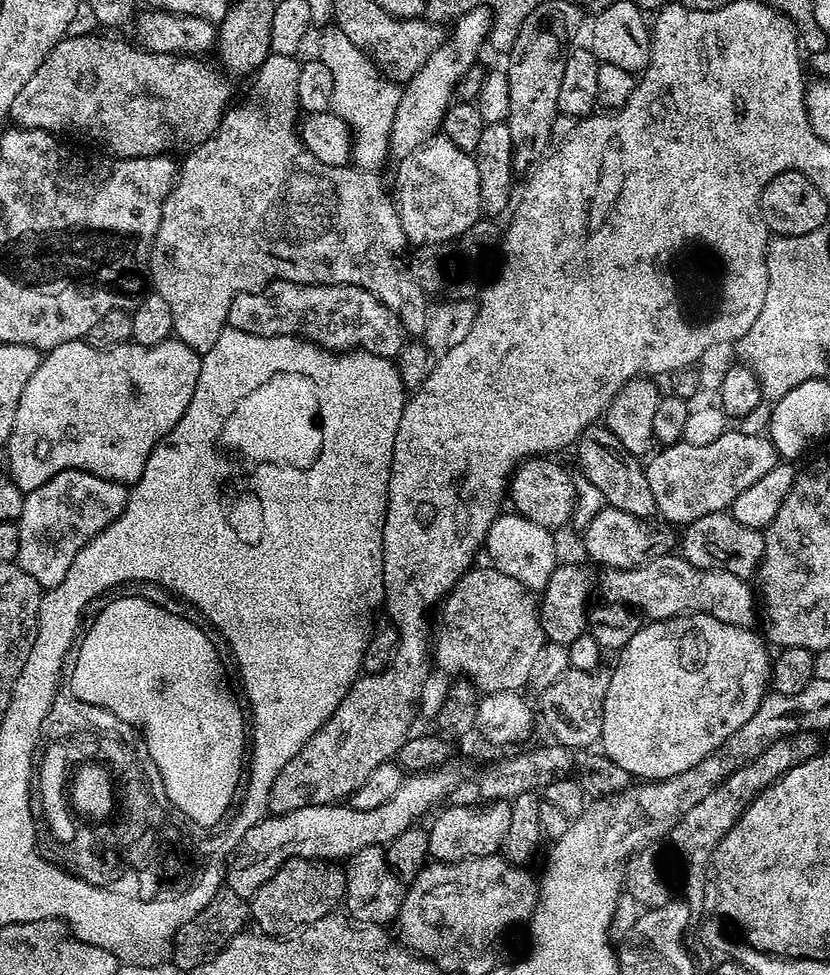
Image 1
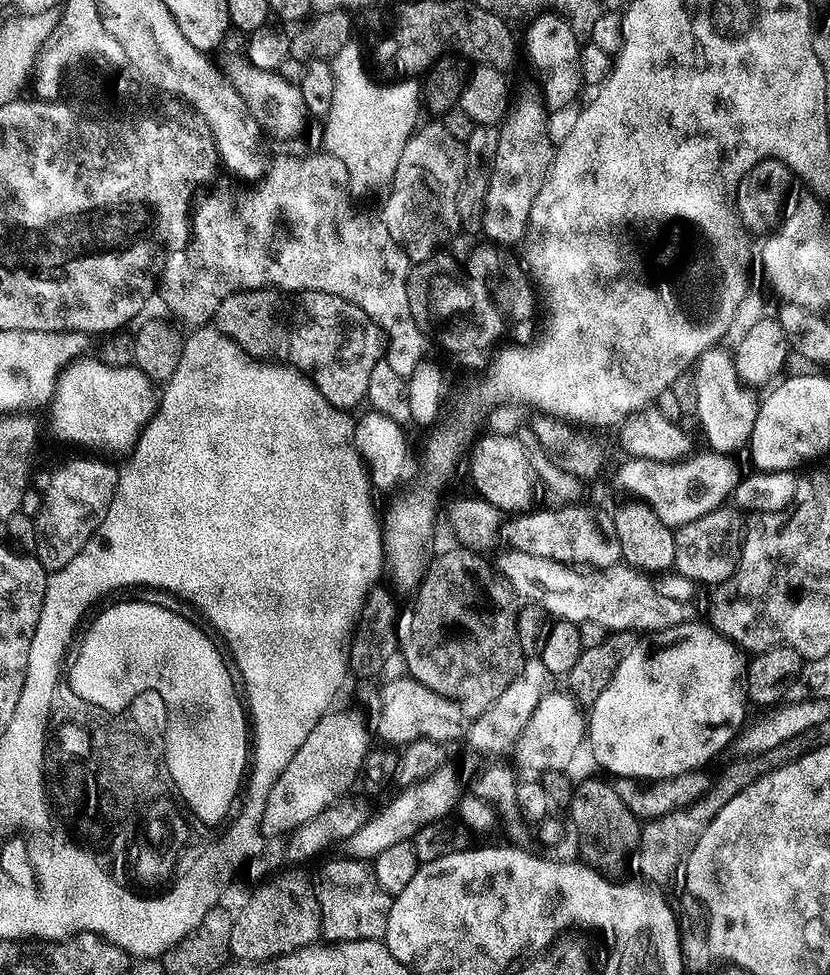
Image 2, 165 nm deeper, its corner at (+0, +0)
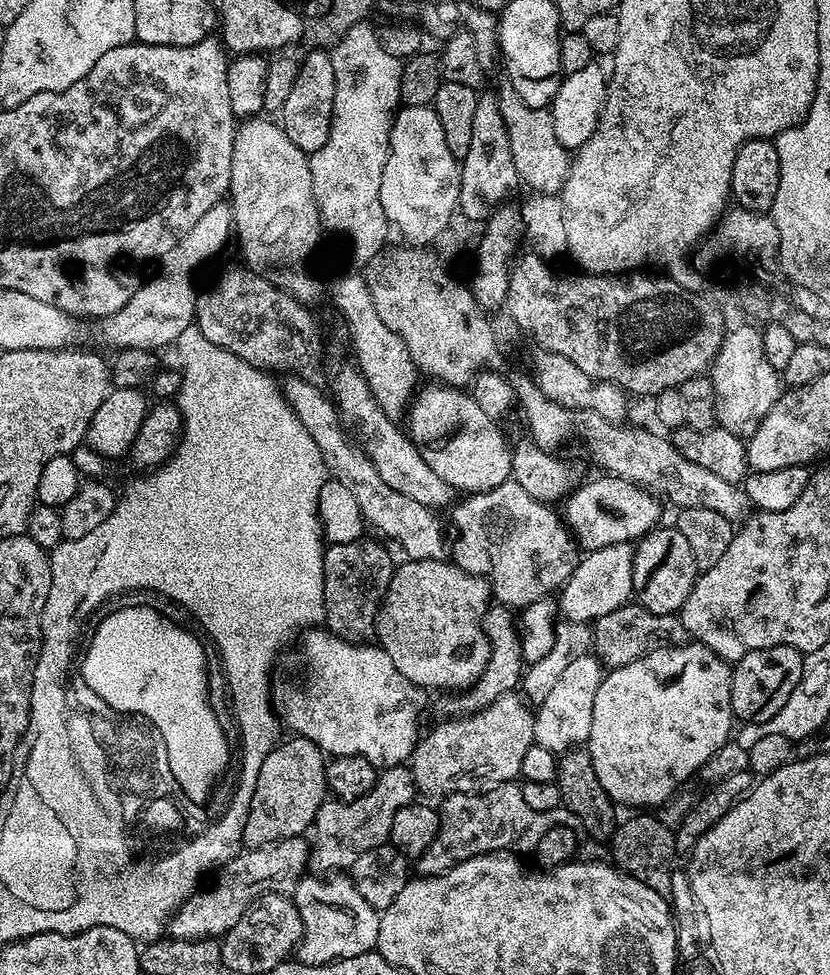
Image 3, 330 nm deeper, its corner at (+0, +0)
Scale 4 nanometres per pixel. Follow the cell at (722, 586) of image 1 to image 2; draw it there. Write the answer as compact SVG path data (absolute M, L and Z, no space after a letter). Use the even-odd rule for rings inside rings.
M505 547L494 559L494 568L502 577L505 584L512 587L517 597L528 602L535 602L543 608L549 617L556 620L568 620L571 624L580 625L582 622L598 622L609 633L617 632L644 632L640 634L655 634L673 628L679 624L691 621L692 608L683 604L676 596L663 592L658 585L654 584L649 575L629 568L621 562L609 568L597 568L595 570L575 570L573 567L559 564L557 560L538 558L534 554L526 554L517 548Z

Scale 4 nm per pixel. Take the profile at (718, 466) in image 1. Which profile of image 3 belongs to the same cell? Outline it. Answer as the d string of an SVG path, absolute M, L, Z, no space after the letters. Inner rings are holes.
M600 474L597 480L583 484L566 500L566 523L581 549L592 550L639 541L649 535L660 520L661 501L635 479L620 474Z

